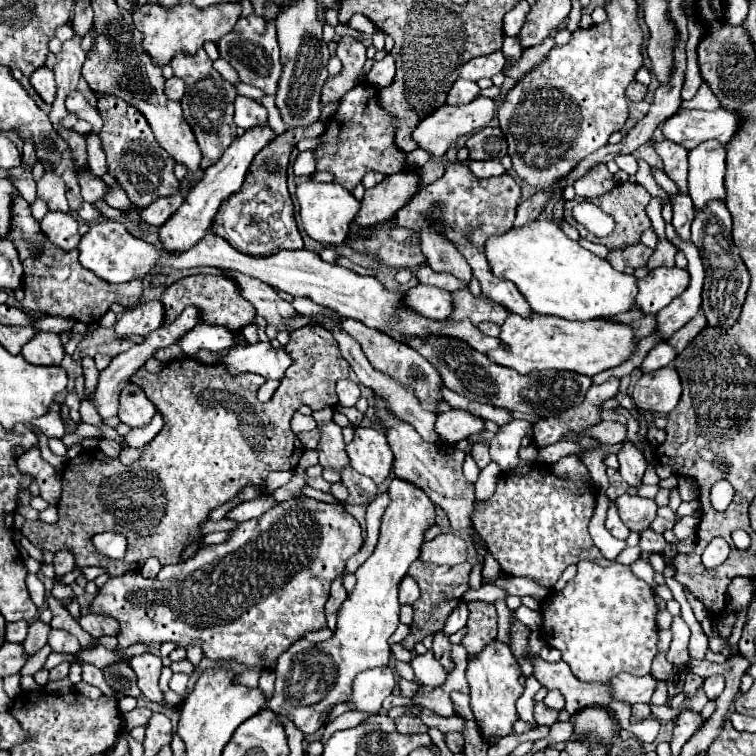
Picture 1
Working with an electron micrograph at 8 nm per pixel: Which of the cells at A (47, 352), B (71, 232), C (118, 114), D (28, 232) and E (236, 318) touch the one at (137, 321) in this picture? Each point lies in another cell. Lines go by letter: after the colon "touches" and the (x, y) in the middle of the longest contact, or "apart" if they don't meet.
A: apart
B: apart
C: apart
D: touches (134, 306)
E: touches (163, 310)

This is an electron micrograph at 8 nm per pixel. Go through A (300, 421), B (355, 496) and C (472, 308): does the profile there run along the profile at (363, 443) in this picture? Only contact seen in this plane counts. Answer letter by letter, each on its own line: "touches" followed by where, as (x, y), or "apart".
A: apart
B: touches (363, 475)
C: apart

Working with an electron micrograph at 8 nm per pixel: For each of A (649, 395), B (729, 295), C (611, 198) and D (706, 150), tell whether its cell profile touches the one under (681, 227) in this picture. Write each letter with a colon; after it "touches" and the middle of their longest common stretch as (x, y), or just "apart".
A: apart
B: touches (691, 223)
C: apart
D: touches (692, 200)

